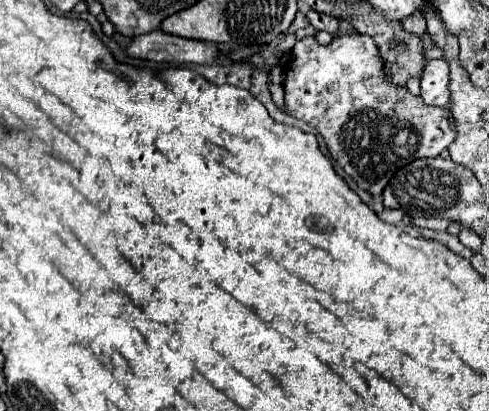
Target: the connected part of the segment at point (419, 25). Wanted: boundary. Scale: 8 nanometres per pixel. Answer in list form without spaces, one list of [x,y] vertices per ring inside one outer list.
[[[416,11],[411,17],[403,22],[403,28],[417,35],[425,34],[427,28],[426,20],[423,13]]]

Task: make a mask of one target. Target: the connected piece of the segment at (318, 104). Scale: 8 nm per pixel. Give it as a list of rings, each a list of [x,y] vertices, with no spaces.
[[[339,35],[323,47],[313,37],[297,41],[291,51],[291,59],[285,67],[285,105],[283,111],[295,119],[303,119],[317,129],[337,165],[355,179],[355,183],[373,197],[379,197],[401,165],[421,157],[437,157],[455,139],[455,125],[449,109],[429,107],[421,97],[411,95],[405,87],[391,83],[391,77],[383,71],[385,63],[379,55],[375,41],[367,35]]]

